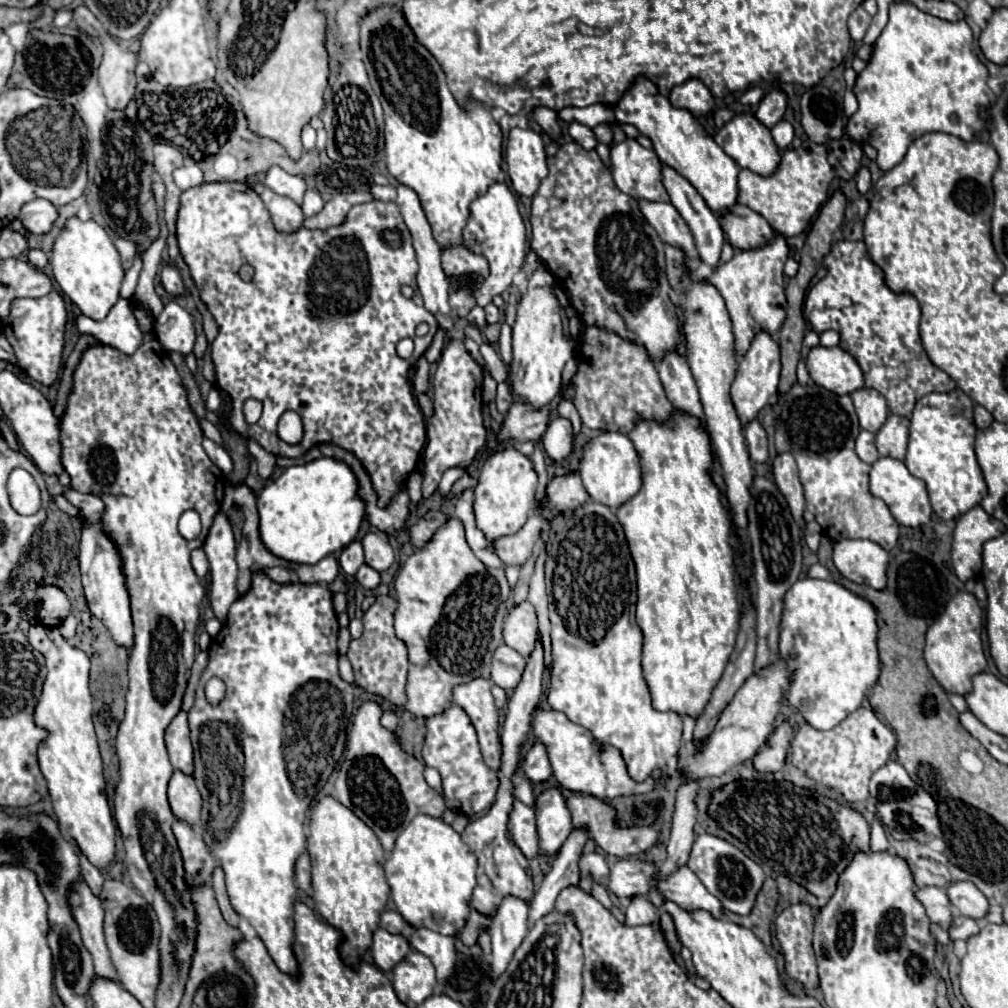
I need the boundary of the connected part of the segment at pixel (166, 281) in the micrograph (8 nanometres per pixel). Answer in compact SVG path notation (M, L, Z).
M163 267L161 271L161 285L167 293L175 295L175 297L183 297L187 293L185 285L183 285L183 279L179 275L179 271L175 267Z

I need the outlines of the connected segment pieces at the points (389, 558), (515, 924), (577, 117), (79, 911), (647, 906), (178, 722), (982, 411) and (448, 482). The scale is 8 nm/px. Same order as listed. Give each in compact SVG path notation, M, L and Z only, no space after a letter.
M367 533L361 539L361 545L363 545L363 553L365 553L365 563L369 567L373 567L375 571L385 571L391 567L395 553L385 537L381 537L377 533Z
M515 897L503 899L503 903L489 927L489 935L491 935L491 943L493 943L490 965L493 965L495 977L499 977L507 969L509 961L513 959L513 953L525 939L525 935L529 931L527 915L529 915L529 907L525 901L515 899Z
M595 103L595 105L589 105L589 107L563 107L561 111L557 111L559 119L565 119L565 123L583 123L587 127L595 127L595 125L601 125L601 123L607 123L607 121L613 121L613 109L607 107L607 105L601 105L601 103Z
M81 879L73 887L73 891L69 893L69 903L73 907L75 921L79 923L83 943L93 955L95 973L101 979L119 981L117 971L115 971L115 967L109 959L109 951L107 951L107 945L105 945L105 937L103 937L103 907L101 907L99 897L91 895L91 889Z
M635 895L625 911L625 917L627 917L627 925L647 925L647 923L655 923L659 921L659 907L655 907L651 901L647 901L645 897L641 895Z
M179 711L171 725L167 727L165 743L171 765L185 775L193 775L193 749L189 741L189 723L185 711Z
M975 405L975 425L977 425L977 429L987 429L991 423L993 423L993 415L985 407Z
M451 467L451 469L447 469L445 475L443 475L443 479L441 479L441 485L439 485L441 495L447 495L447 493L451 491L451 485L453 485L461 475L465 475L465 469L463 469L463 467Z

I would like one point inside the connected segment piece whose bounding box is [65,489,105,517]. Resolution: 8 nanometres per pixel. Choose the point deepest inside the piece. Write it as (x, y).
(90, 504)

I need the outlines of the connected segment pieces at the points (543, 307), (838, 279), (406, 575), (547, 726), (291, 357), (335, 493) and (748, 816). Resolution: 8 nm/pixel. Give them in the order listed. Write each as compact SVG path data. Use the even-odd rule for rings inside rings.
M539 265L529 277L527 291L517 307L517 319L513 325L513 365L509 369L513 393L527 399L533 407L545 407L559 395L561 371L577 349L575 341L565 339L563 315L571 317L575 311L559 305L555 295L555 275L545 265Z
M835 241L831 253L823 259L823 265L827 267L827 275L809 289L803 313L813 331L823 333L827 329L835 329L841 335L841 347L851 353L861 365L865 373L865 385L877 389L887 397L889 411L893 415L911 417L917 399L921 399L923 395L929 395L933 391L947 393L955 389L955 381L945 371L935 367L923 349L919 337L921 309L917 299L911 293L895 293L885 285L885 273L871 261L863 241Z
M449 517L447 525L443 525L417 553L409 555L403 563L397 579L395 579L395 593L399 607L395 611L395 635L407 645L429 645L429 663L415 663L409 667L407 677L407 703L405 709L417 717L431 717L443 713L453 697L453 687L461 683L469 683L477 677L487 677L493 651L501 643L501 623L497 623L497 611L503 605L499 585L489 575L487 567L473 555L471 547L465 541L465 529L459 519Z
M535 711L533 713L533 735L537 741L547 745L553 775L563 789L587 793L587 795L595 795L599 799L611 801L615 797L645 795L659 785L655 777L647 777L643 783L633 781L631 775L627 773L627 765L619 749L595 741L589 729L571 723L567 715L559 711Z
M203 183L197 187L191 187L187 191L181 193L181 207L179 207L179 217L177 217L177 243L179 243L179 251L183 261L189 267L189 273L195 281L195 287L199 289L201 301L207 305L207 309L211 311L211 315L215 317L217 325L219 325L219 335L213 341L211 347L211 359L215 365L215 373L217 373L217 385L231 397L233 403L233 411L229 417L229 425L239 431L245 437L253 437L265 451L273 453L273 455L281 455L281 457L301 457L305 455L311 447L319 445L319 443L329 443L329 445L337 445L345 451L351 451L357 459L361 459L367 475L371 477L373 489L377 491L379 497L379 507L387 507L391 503L391 499L395 497L395 493L405 485L407 477L415 471L417 467L417 459L419 453L425 445L425 417L419 409L419 405L415 403L415 393L413 387L409 383L409 371L415 365L415 361L425 353L425 349L429 347L435 331L437 331L437 321L435 317L425 309L423 299L419 295L419 291L415 291L413 299L407 299L401 295L401 287L403 285L411 285L417 287L415 275L417 275L417 259L415 259L415 249L411 245L411 233L399 213L397 203L383 203L383 201L369 201L363 205L355 205L349 213L347 219L337 225L337 227L329 227L329 229L305 229L299 227L293 233L281 233L275 229L271 215L265 207L265 203L261 201L261 197L247 185L247 183ZM241 265L251 265L255 269L255 275L251 279L251 283L245 283L239 277L239 269ZM425 321L429 323L429 333L425 337L417 337L415 335L415 327ZM403 337L411 337L415 341L415 353L409 359L401 359L395 353L395 345L399 339ZM247 399L257 399L263 403L263 413L259 417L259 421L255 425L247 425L245 417L243 417L243 403ZM283 411L297 411L303 419L305 425L305 437L303 443L291 447L287 443L283 443L277 435L275 435L275 423L279 421L279 415L283 415Z
M317 459L307 465L295 465L283 471L277 481L265 485L257 497L259 537L275 557L315 565L323 557L347 547L365 517L365 503L357 497L357 479L353 471L335 459Z
M737 779L719 789L713 789L707 811L711 819L719 821L719 825L727 833L731 833L741 843L745 843L775 873L781 873L781 875L787 873L791 881L803 885L809 893L825 901L833 895L835 879L839 877L839 871L847 867L847 863L851 861L851 855L855 855L859 847L863 847L863 851L869 849L869 823L859 811L831 797L825 797L817 791L795 787L789 781L767 783L767 781L755 781L755 779Z

